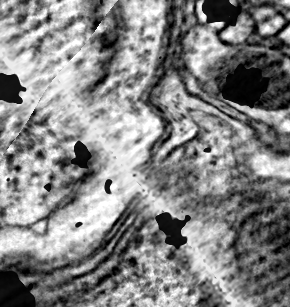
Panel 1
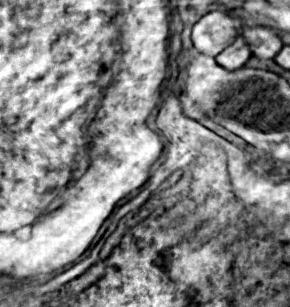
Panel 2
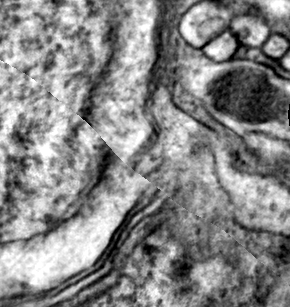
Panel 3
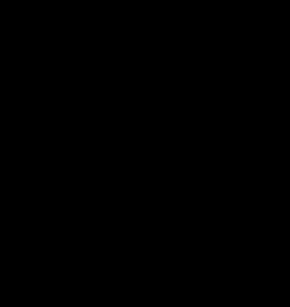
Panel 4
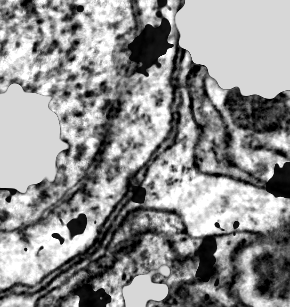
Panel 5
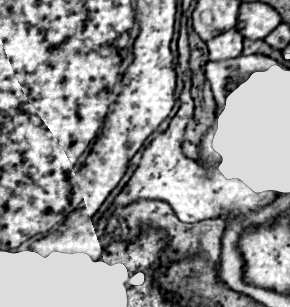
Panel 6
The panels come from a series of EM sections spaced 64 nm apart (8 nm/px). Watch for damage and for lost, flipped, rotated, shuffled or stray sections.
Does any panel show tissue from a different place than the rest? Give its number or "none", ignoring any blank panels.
none

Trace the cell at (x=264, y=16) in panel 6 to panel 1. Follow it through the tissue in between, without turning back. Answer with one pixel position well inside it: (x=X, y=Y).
(x=268, y=22)

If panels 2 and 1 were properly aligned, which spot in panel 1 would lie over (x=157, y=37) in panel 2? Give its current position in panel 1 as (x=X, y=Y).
(x=160, y=13)

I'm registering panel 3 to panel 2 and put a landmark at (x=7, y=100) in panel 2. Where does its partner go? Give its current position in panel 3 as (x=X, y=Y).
(x=20, y=109)

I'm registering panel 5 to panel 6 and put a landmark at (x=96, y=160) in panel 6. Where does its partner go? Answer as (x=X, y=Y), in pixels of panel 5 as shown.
(x=102, y=175)

